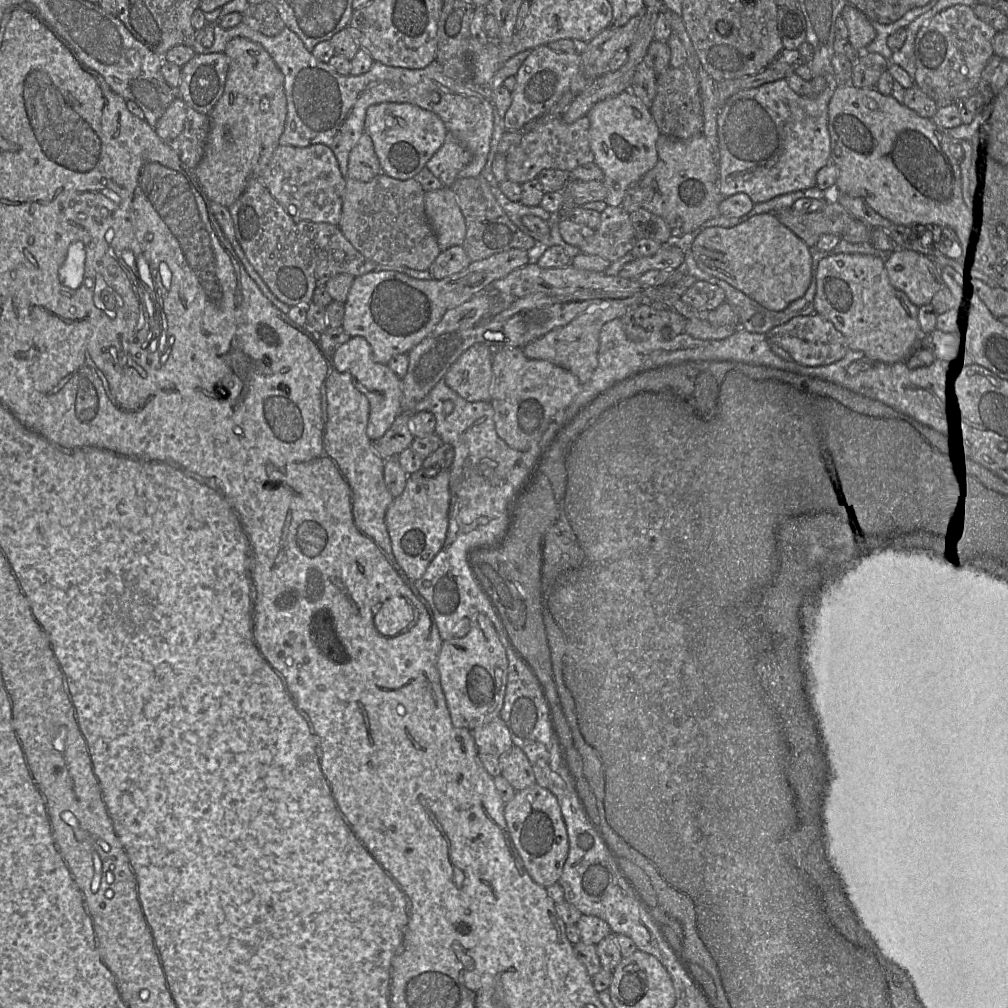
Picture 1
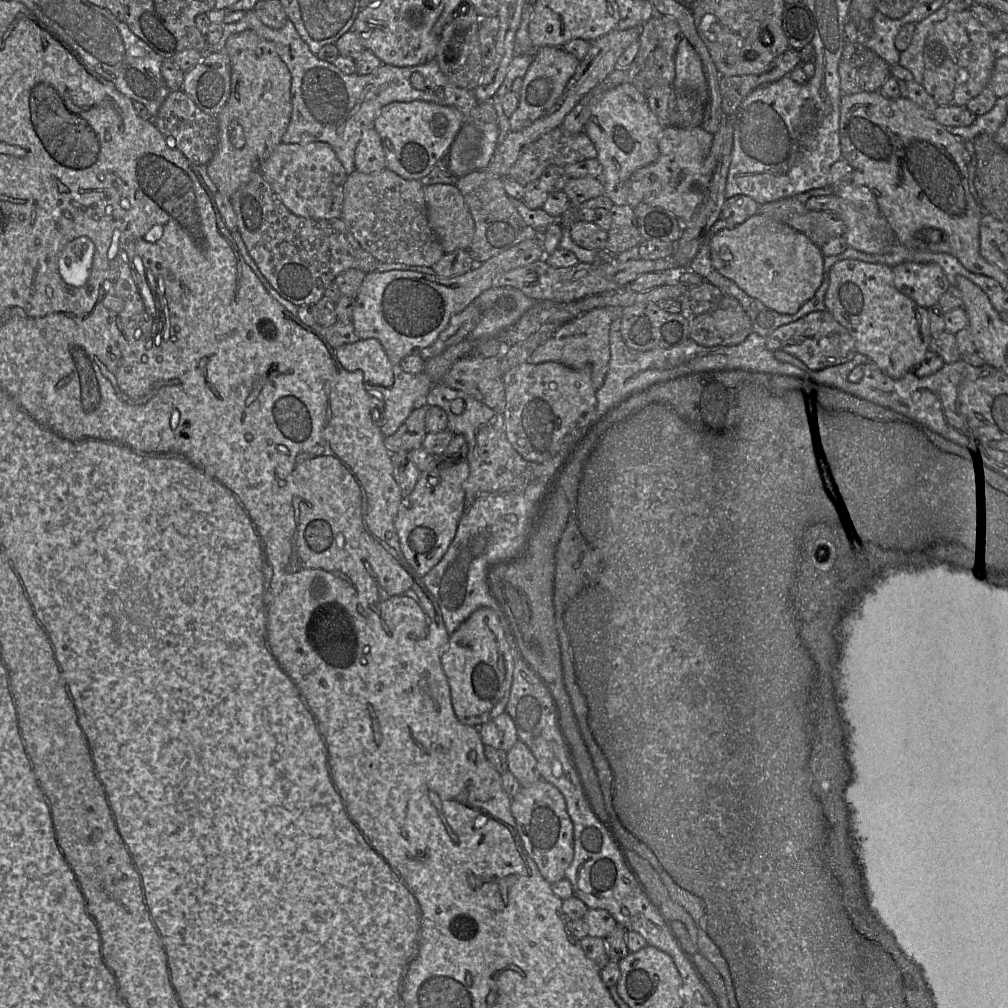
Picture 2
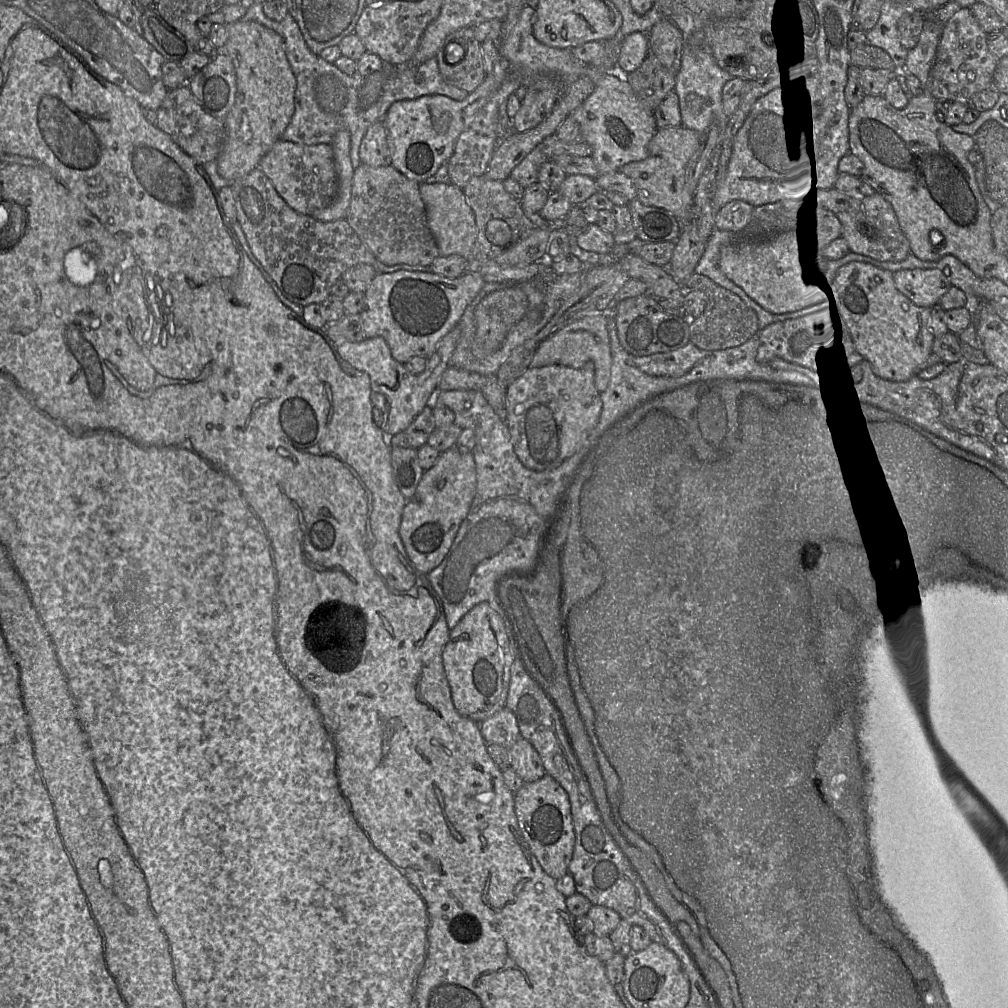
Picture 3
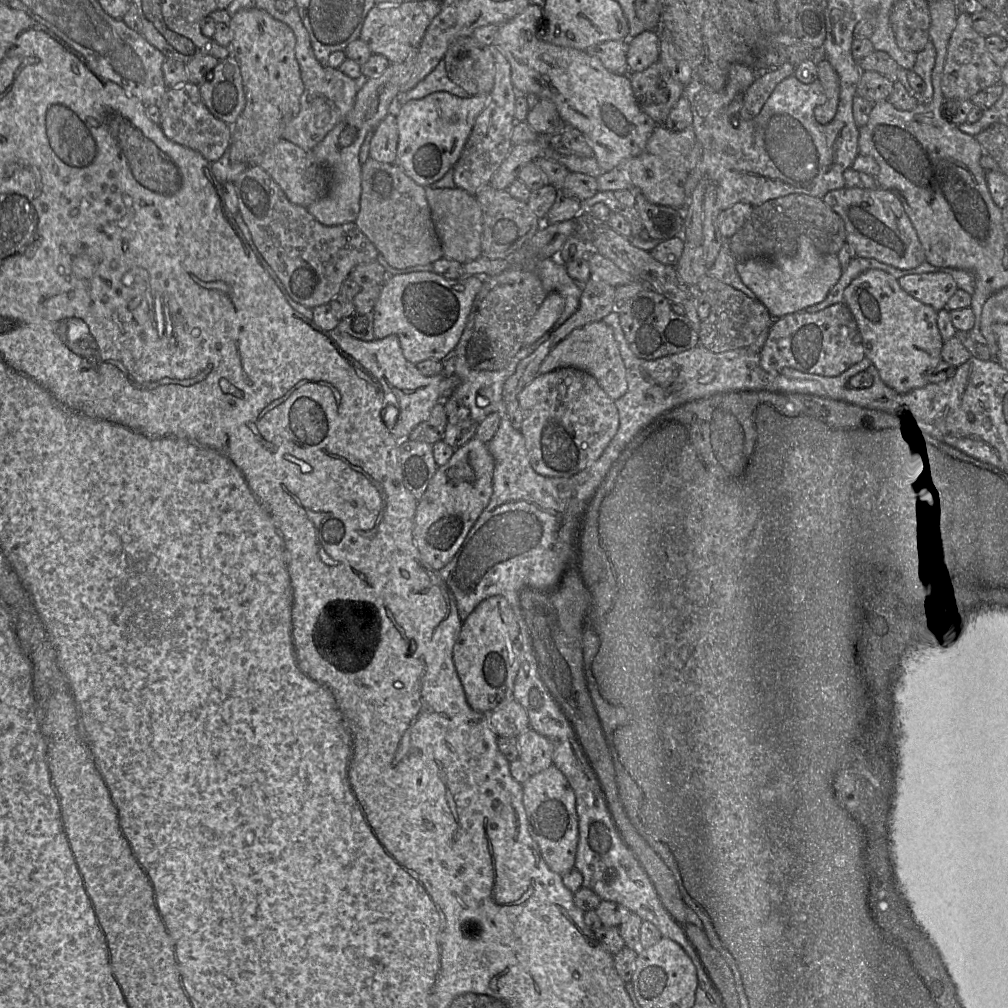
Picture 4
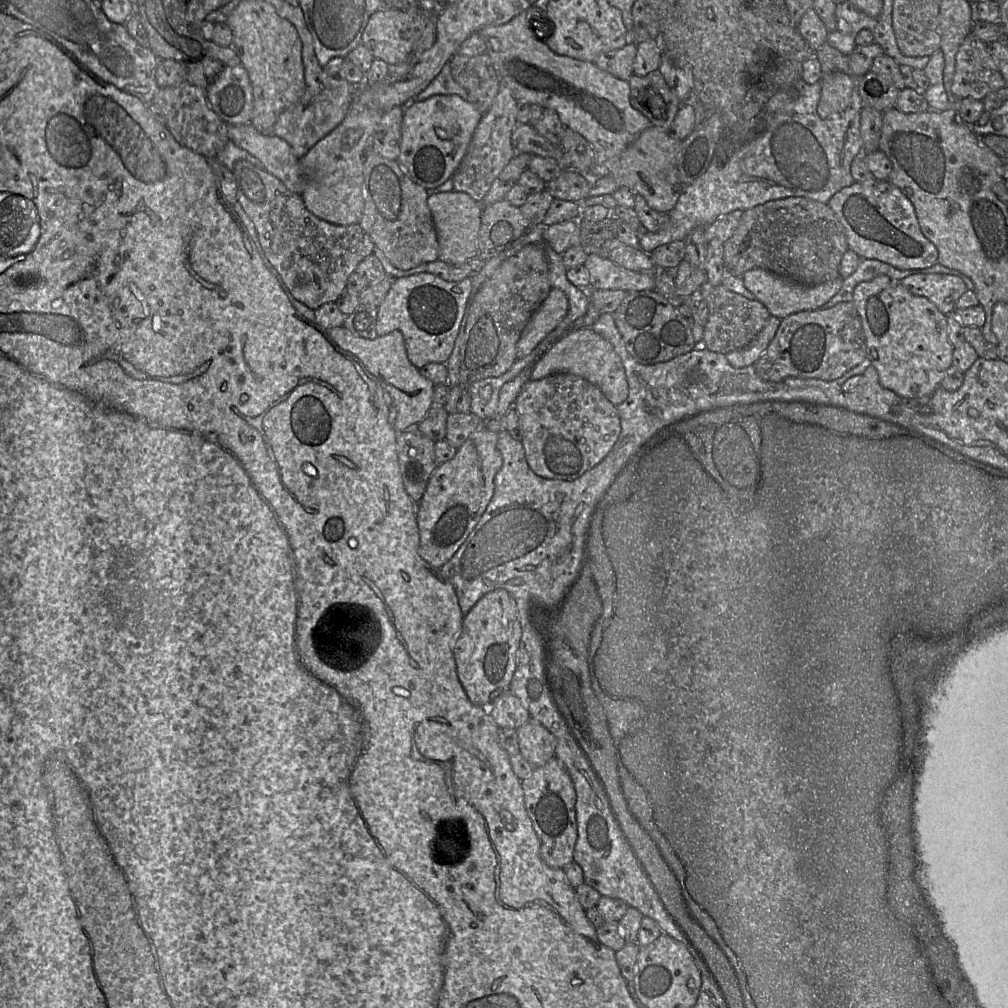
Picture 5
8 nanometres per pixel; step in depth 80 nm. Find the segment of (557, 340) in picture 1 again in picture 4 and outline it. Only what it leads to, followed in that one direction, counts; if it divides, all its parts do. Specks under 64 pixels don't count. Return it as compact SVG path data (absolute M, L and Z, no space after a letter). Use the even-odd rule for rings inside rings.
M602 320L574 329L553 346L541 362L538 374L545 374L561 368L575 368L592 375L600 388L613 401L622 397L627 391L623 360L612 329Z

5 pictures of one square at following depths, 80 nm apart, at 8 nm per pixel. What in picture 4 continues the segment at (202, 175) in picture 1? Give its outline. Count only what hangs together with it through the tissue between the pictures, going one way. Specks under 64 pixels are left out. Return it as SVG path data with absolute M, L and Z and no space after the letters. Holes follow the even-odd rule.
M253 6L230 16L228 25L232 33L228 49L240 68L246 104L236 122L230 126L231 140L226 154L231 162L257 165L260 157L282 139L285 127L299 113L304 85L295 57L296 38L288 25L274 19L267 11Z

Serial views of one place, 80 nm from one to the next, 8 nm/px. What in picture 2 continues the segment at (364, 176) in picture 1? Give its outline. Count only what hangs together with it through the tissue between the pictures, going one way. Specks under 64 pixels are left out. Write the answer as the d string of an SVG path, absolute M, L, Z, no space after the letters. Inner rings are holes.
M371 126L366 128L355 150L355 170L365 173L377 173L386 168L385 151L381 137Z

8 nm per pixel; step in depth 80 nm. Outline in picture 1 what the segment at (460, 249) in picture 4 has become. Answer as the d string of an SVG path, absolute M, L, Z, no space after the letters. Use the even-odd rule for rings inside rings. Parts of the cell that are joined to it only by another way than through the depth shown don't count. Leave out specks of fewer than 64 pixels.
M451 187L425 192L425 211L441 251L463 245L465 219Z

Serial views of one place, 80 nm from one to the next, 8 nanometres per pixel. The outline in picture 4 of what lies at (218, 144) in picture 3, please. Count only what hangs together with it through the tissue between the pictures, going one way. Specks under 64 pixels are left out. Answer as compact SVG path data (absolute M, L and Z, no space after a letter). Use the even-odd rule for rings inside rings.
M187 82L168 88L156 105L160 110L159 126L171 141L199 152L209 163L217 161L227 152L231 127L210 113L202 101L198 85Z

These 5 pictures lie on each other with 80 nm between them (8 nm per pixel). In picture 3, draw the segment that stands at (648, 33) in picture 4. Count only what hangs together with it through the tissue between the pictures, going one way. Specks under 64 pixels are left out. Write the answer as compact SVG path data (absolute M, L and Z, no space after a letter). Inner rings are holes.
M634 32L622 39L617 72L627 75L637 69L650 53L649 34Z

